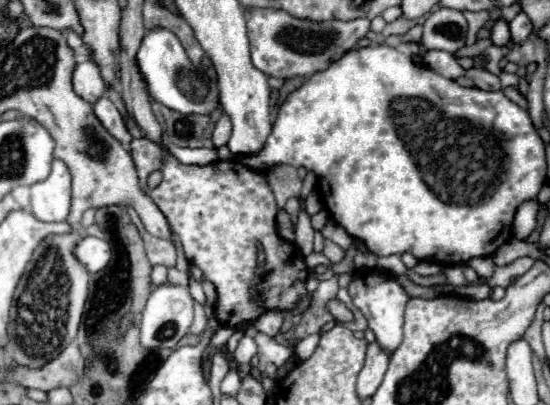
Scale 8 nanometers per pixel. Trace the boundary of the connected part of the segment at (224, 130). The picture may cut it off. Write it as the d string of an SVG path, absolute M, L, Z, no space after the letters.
M226 114L220 116L220 120L216 122L216 128L214 128L214 136L212 136L212 142L216 148L224 146L230 138L230 132L232 132L232 124L230 124L230 118Z

